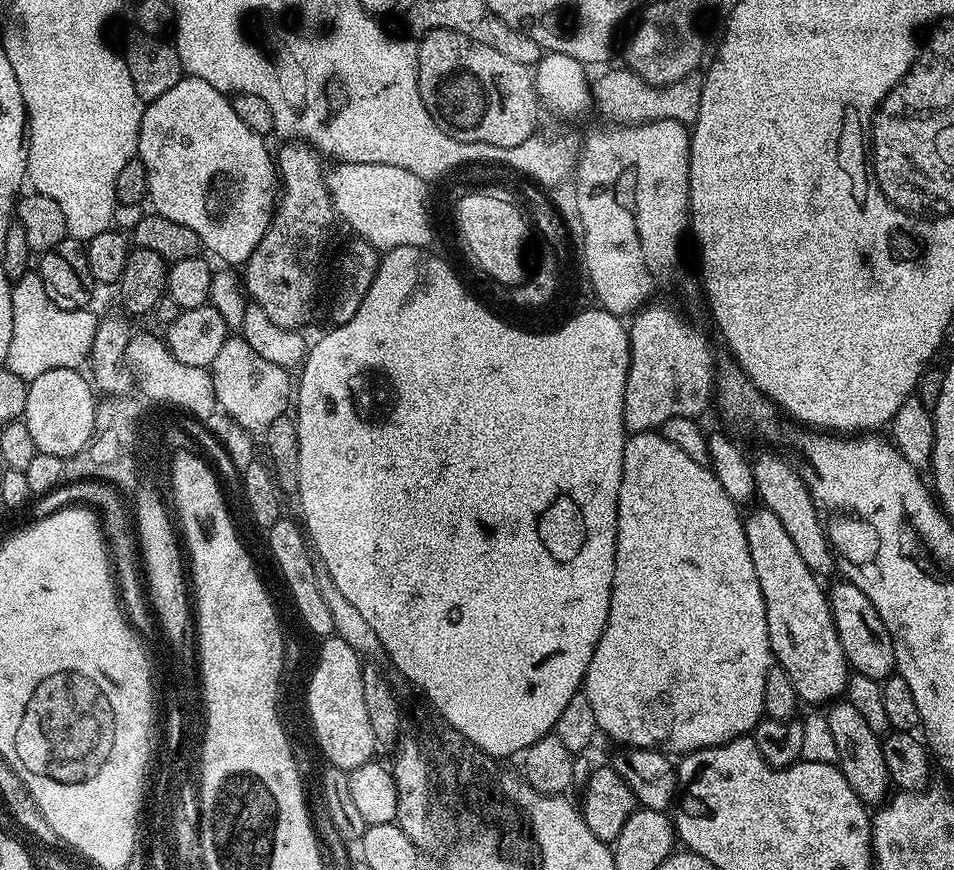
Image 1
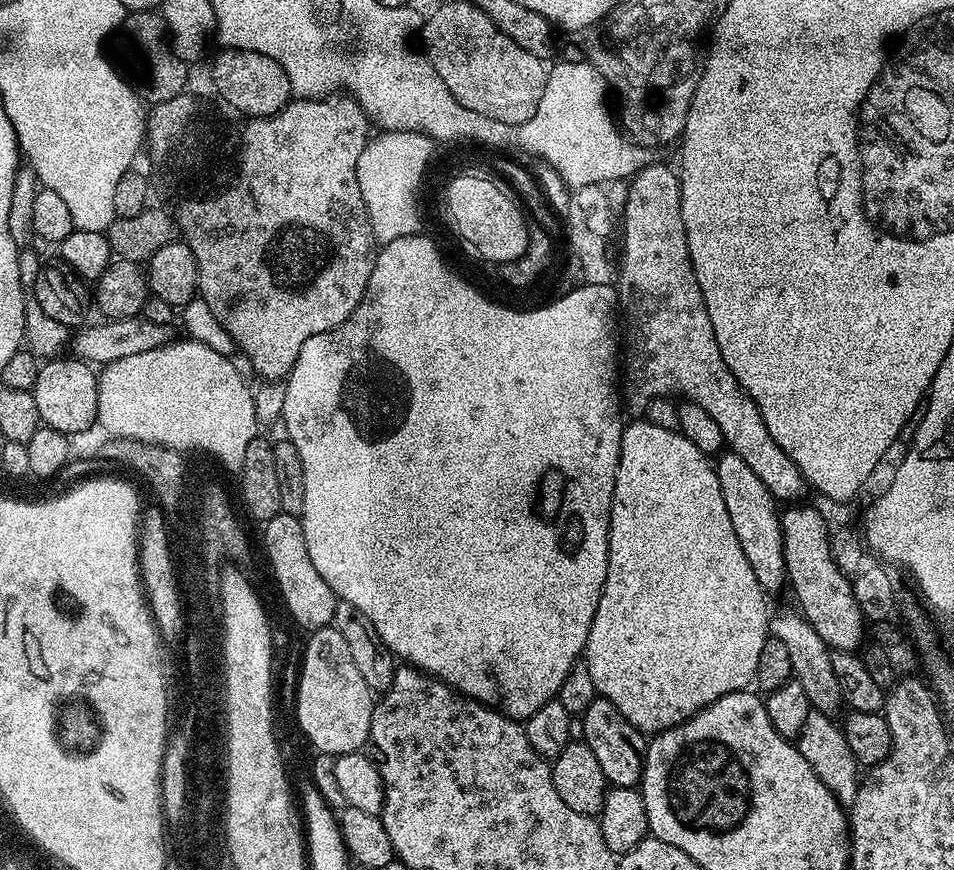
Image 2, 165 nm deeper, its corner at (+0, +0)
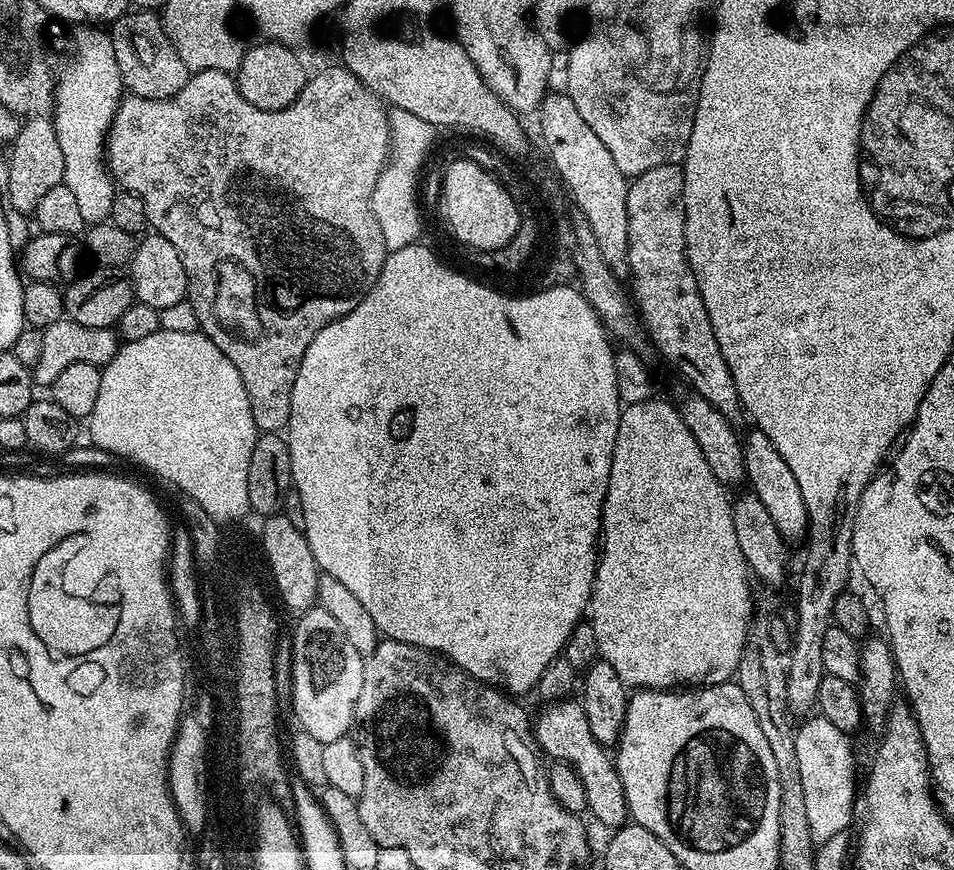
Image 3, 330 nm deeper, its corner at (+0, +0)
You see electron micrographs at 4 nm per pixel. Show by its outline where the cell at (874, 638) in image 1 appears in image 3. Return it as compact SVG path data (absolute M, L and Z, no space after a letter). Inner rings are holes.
M753 427L751 431L745 431L742 436L747 487L755 492L762 506L766 506L774 526L778 526L778 534L782 534L785 541L803 541L808 530L808 511L806 498L802 498L802 489L798 487L798 481L794 479L790 466L786 466L782 454L778 454L774 442L770 442L770 438L766 438L766 434L762 434L760 428Z

